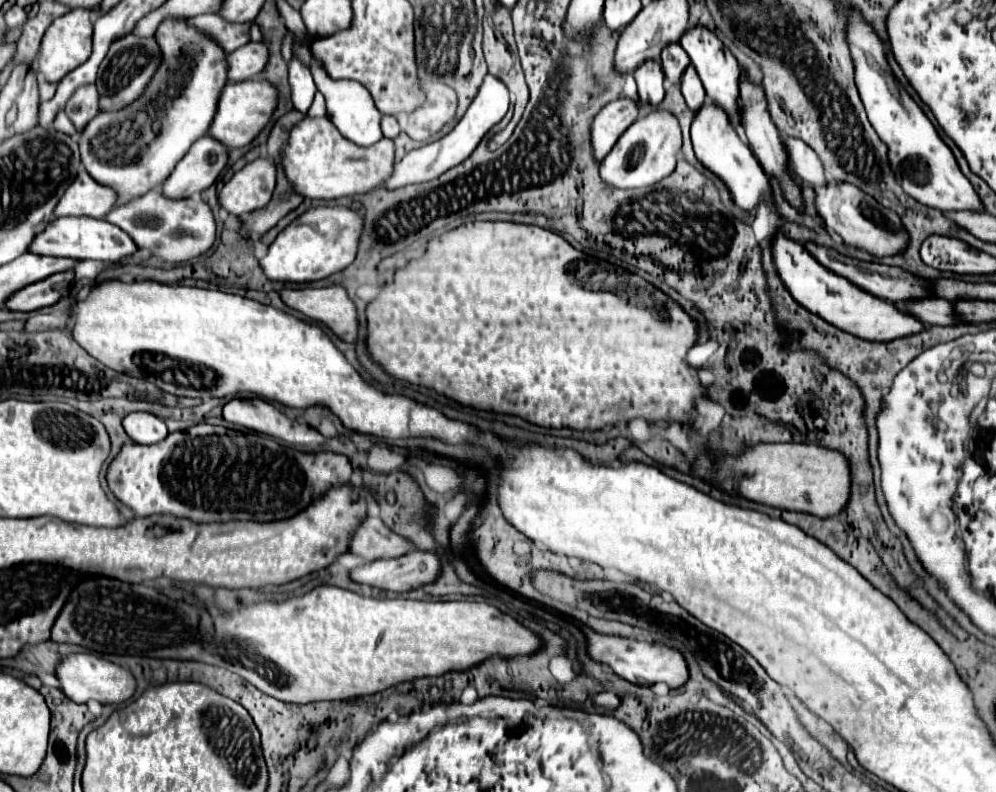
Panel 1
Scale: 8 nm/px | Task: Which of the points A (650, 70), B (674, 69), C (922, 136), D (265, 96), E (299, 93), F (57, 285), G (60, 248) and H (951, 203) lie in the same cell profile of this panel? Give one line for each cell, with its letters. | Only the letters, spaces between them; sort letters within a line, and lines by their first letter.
A
B
C H
D
E
F
G

